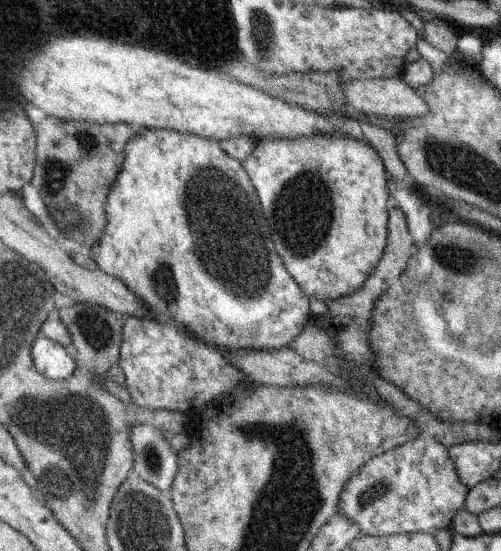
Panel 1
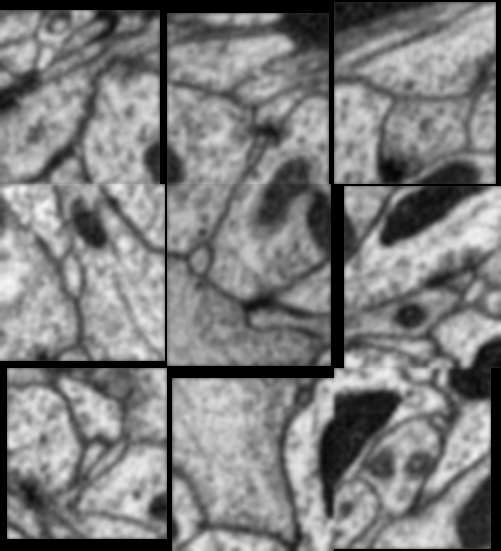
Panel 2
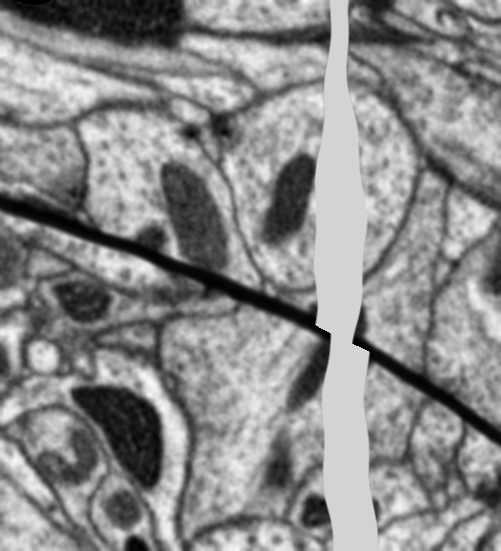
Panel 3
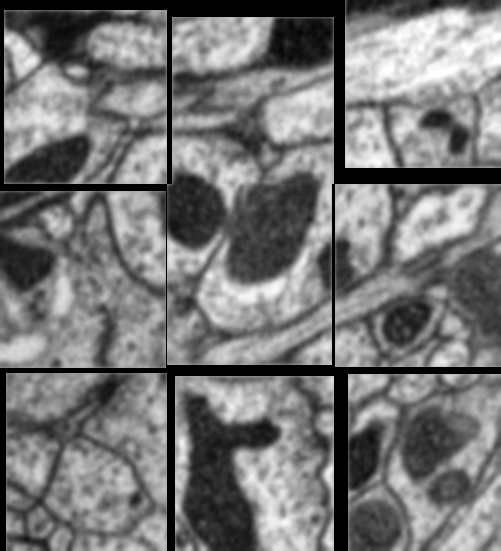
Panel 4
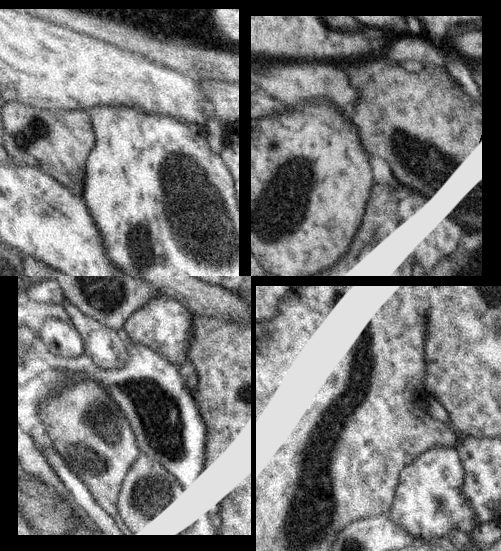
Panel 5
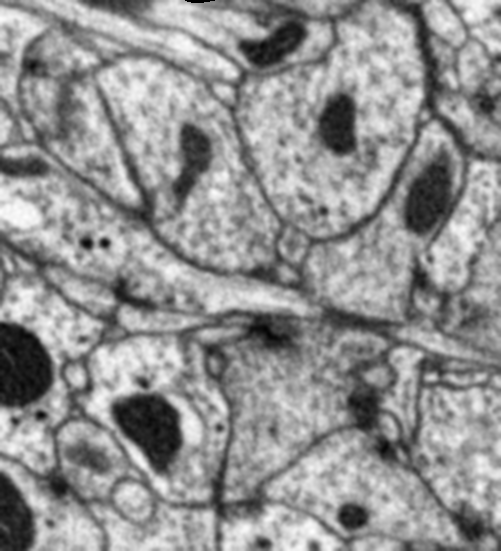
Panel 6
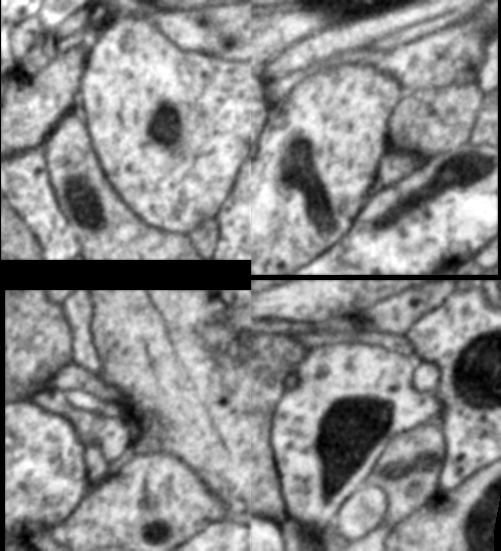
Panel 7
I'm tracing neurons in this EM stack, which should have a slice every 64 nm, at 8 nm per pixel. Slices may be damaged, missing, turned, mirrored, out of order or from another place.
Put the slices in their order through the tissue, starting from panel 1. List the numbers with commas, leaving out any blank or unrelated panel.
1, 4, 5, 3, 2, 7, 6

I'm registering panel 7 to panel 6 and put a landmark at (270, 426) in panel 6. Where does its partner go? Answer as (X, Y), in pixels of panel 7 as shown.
(234, 440)

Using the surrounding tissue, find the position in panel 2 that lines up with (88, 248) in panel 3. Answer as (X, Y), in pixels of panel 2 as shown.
(411, 267)

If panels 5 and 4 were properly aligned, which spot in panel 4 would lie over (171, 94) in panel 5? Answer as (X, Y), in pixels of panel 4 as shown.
(313, 108)

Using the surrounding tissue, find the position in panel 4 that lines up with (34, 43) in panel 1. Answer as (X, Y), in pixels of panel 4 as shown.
(476, 27)

